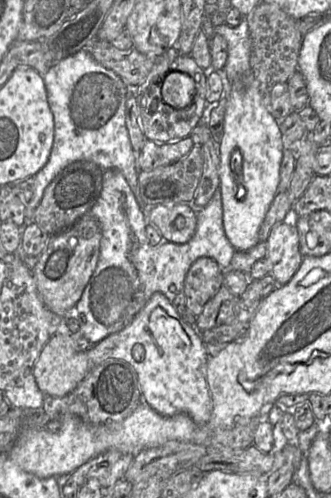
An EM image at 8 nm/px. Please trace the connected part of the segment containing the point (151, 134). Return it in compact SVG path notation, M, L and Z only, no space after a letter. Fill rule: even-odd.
M179 55L175 60L159 60L151 69L146 80L139 87L131 89L140 108L140 123L147 140L164 143L179 141L190 137L197 124L205 124L209 127L208 71L201 68L191 55ZM172 71L186 73L195 81L195 96L192 103L186 108L175 109L163 100L162 86L166 76Z

